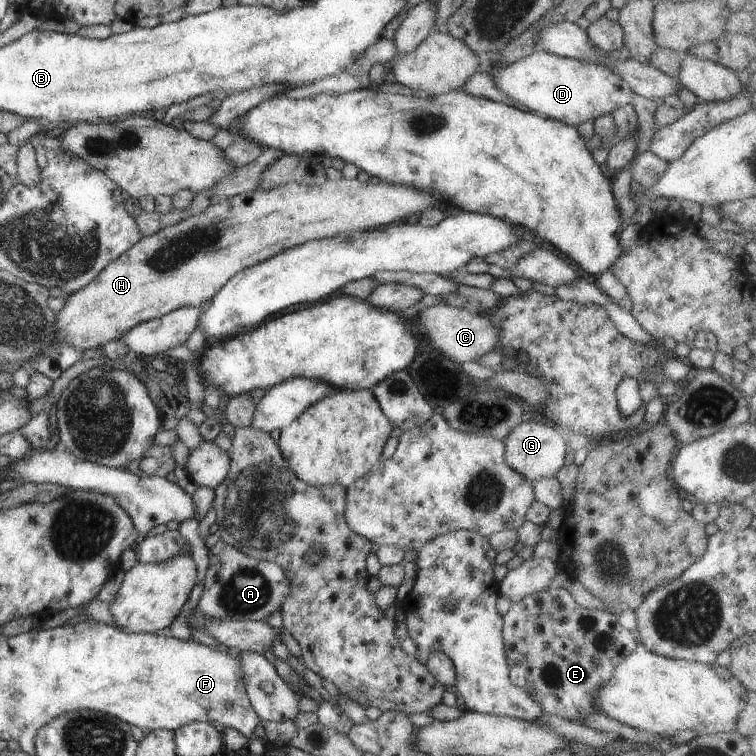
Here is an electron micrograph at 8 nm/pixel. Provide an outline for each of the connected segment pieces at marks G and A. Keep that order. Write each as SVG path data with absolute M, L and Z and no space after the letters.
M530 419L520 422L502 441L505 464L509 468L513 468L518 475L524 476L529 482L555 475L565 462L568 436L559 428L553 428L551 424Z
M217 541L209 550L208 566L204 575L203 590L194 608L205 618L213 620L264 621L271 612L280 610L287 592L289 580L285 572L273 561L258 561L240 550Z

